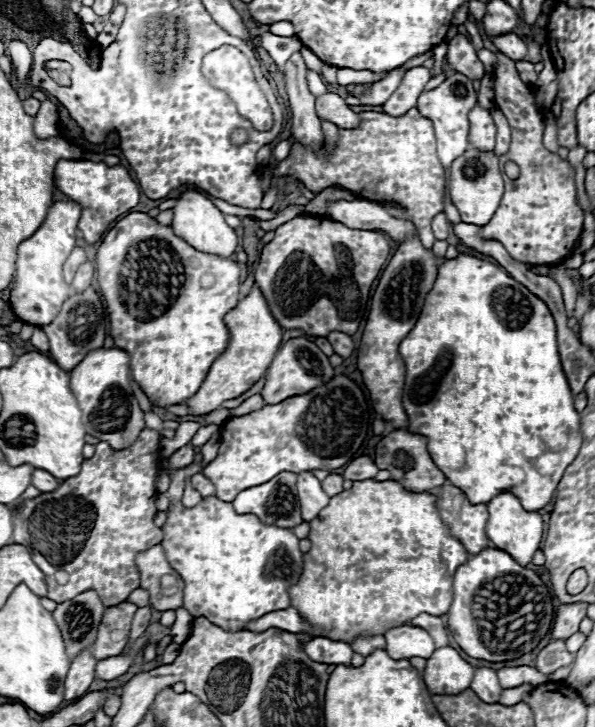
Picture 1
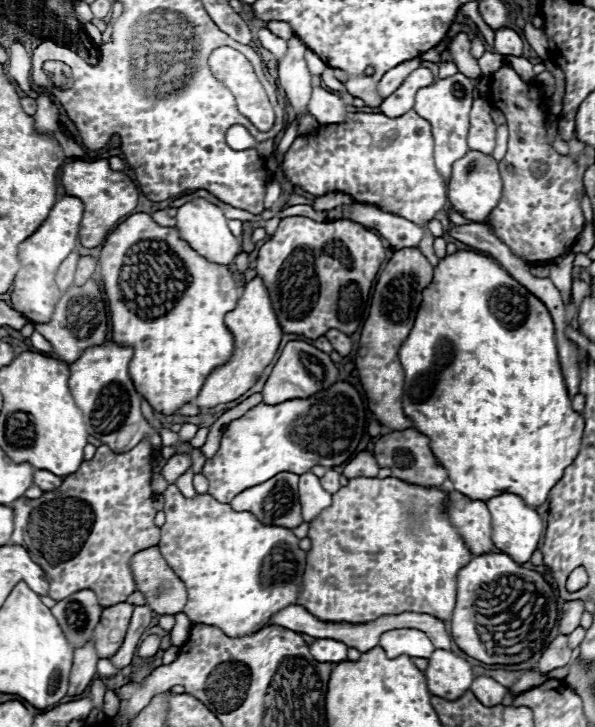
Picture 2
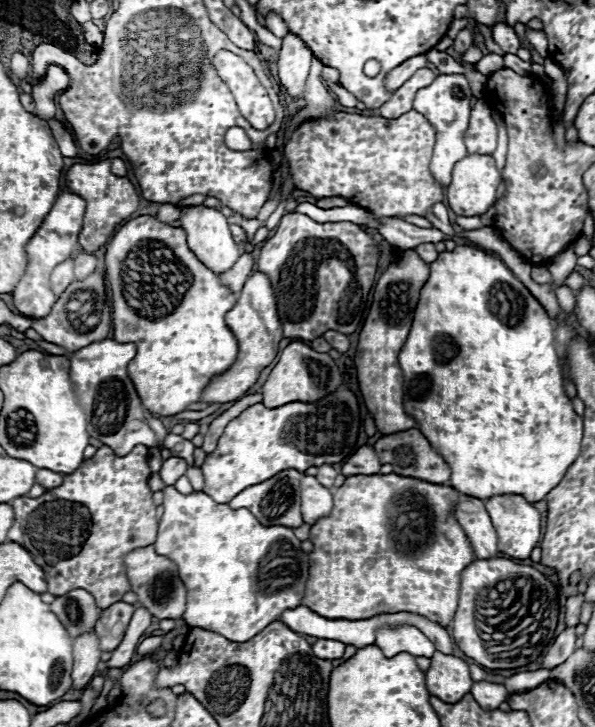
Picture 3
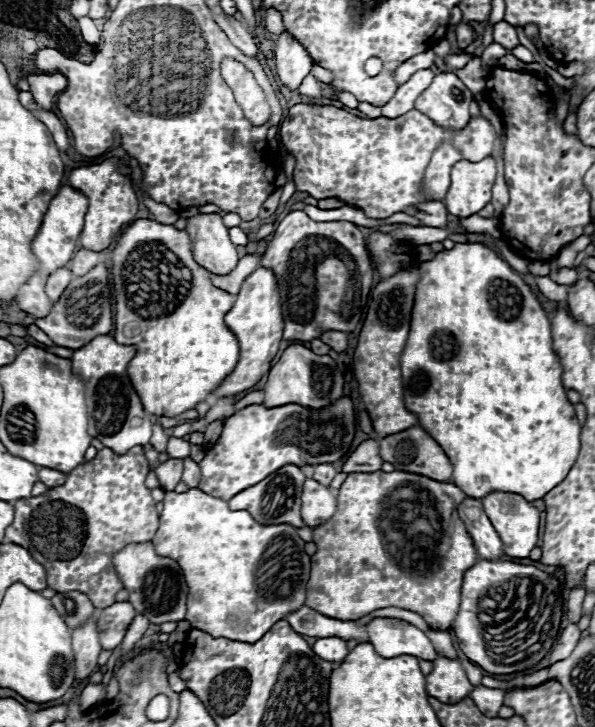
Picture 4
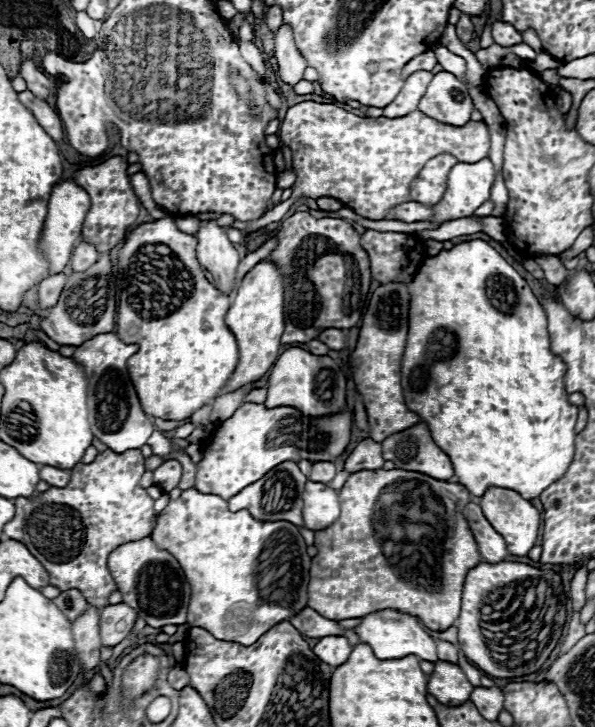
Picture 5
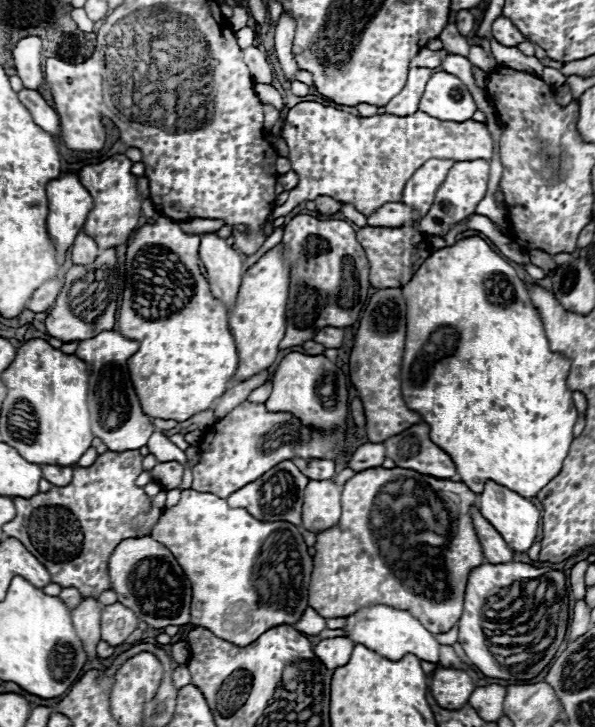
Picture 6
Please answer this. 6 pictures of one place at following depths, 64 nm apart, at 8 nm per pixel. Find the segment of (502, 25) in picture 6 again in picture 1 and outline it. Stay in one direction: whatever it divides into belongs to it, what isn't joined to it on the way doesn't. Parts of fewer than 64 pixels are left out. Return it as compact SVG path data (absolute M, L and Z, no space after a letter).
M506 32L506 34L496 36L494 38L494 46L498 48L498 52L506 54L512 60L522 60L526 56L526 44L514 32Z

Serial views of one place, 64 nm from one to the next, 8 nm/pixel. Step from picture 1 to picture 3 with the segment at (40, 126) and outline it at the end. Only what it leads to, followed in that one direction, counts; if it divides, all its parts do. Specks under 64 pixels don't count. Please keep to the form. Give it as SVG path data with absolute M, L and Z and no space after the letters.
M56 68L58 72L46 72L46 76L32 86L32 98L36 104L36 116L42 120L54 118L56 114L56 102L54 96L62 92L68 84L70 78L62 68Z

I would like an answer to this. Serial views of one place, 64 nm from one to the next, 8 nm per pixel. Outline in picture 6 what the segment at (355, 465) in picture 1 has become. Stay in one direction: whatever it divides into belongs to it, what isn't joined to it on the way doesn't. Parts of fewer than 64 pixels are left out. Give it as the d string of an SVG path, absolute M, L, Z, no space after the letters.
M366 442L362 444L350 458L348 466L356 472L362 472L362 470L368 470L368 468L378 468L382 466L386 458L386 448L384 444L372 444L372 442Z

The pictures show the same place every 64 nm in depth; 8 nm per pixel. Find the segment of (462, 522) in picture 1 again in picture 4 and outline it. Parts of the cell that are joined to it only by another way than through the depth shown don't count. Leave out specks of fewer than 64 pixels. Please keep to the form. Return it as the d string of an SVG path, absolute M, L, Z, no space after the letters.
M466 498L458 506L458 516L466 524L480 558L498 560L498 558L504 556L504 544L502 544L500 536L496 534L496 530L492 528L490 520L486 518L480 500Z

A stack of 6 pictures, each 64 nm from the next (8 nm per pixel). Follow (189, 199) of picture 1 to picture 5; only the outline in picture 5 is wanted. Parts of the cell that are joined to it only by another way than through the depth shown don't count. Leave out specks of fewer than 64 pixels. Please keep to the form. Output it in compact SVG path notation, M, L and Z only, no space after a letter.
M206 220L196 238L198 262L214 276L216 290L230 296L236 290L236 270L240 262L234 244L228 240L224 228L216 226L214 220Z

